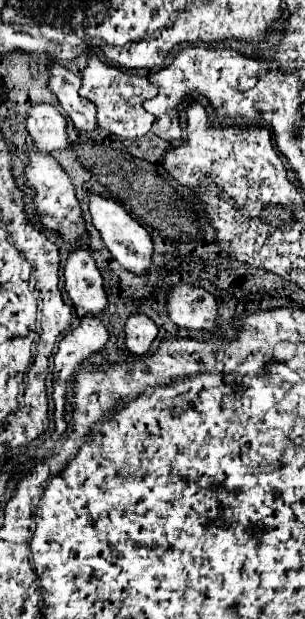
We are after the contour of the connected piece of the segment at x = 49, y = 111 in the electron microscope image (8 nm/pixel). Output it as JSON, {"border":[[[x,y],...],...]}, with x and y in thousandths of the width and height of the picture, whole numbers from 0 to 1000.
{"border":[[[128,168],[95,174],[89,210],[121,242],[213,246],[239,239],[220,220],[220,194],[161,168]]]}

